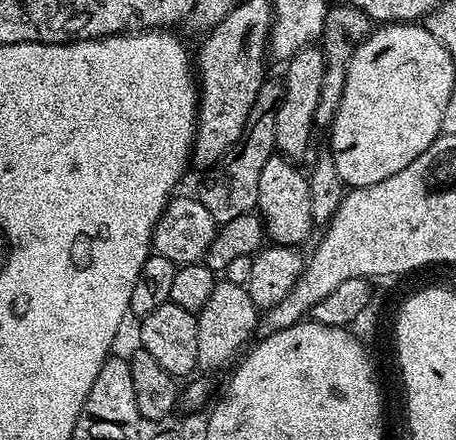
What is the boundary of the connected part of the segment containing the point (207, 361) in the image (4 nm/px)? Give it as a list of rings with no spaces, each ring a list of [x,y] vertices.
[[[228,279],[215,283],[208,302],[204,302],[204,306],[196,315],[198,317],[196,350],[198,351],[198,368],[202,370],[222,368],[230,363],[233,365],[239,359],[243,349],[251,343],[250,335],[258,332],[260,309],[252,302],[249,291],[243,285],[233,284]]]

